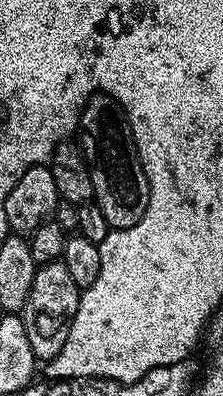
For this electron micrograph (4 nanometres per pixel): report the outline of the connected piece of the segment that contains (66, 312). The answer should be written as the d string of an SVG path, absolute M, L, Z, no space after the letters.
M62 262L41 264L36 267L33 278L33 290L29 292L27 305L22 310L25 334L29 338L29 346L33 350L36 361L58 361L62 357L69 338L69 330L73 318L79 309L81 290L69 270L65 270Z

